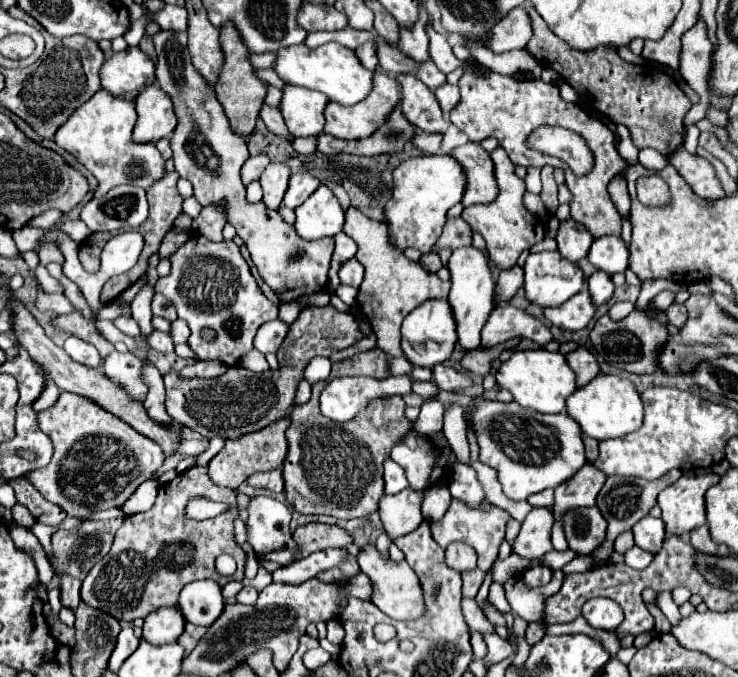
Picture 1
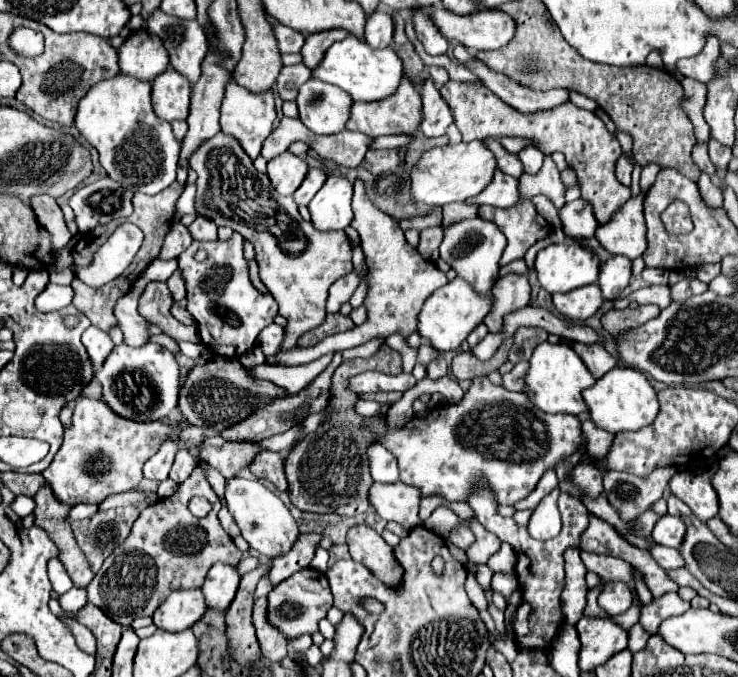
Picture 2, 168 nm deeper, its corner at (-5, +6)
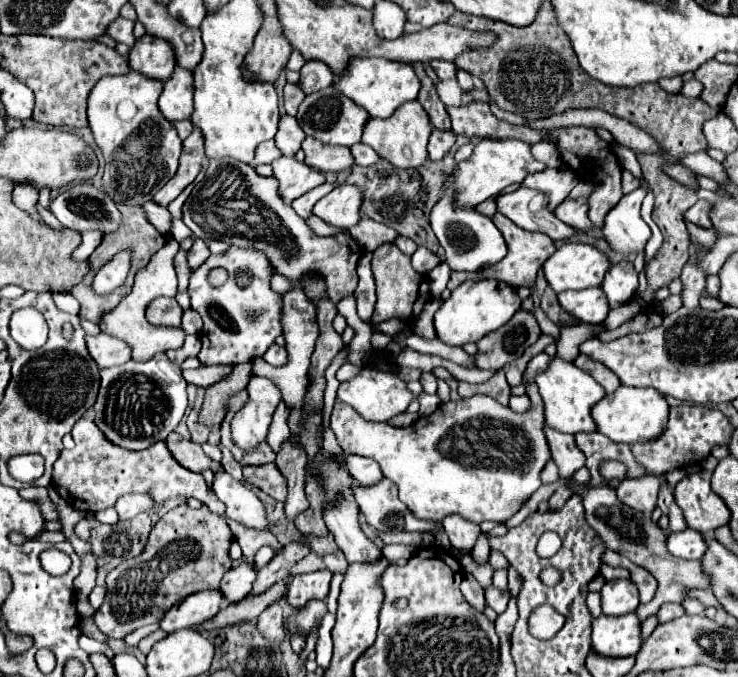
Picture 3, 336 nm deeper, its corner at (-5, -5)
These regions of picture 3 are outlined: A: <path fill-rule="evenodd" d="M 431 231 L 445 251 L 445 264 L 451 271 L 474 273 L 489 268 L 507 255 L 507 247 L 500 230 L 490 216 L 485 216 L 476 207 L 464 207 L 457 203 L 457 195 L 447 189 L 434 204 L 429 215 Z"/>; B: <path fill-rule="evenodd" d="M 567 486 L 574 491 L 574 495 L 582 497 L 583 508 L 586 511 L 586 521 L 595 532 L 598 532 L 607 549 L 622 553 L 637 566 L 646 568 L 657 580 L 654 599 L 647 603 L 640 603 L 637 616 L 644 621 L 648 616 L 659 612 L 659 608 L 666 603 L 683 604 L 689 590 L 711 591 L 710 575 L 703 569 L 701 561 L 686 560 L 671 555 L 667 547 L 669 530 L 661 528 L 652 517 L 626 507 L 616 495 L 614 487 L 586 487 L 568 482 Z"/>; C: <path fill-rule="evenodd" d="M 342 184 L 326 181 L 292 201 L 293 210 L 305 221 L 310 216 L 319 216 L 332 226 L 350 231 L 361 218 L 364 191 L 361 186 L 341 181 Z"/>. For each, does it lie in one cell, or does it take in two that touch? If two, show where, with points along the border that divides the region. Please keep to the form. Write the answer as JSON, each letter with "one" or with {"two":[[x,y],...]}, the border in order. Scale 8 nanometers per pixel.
{"A":"one","B":"one","C":{"two":[[335,184],[313,206],[313,214]]}}

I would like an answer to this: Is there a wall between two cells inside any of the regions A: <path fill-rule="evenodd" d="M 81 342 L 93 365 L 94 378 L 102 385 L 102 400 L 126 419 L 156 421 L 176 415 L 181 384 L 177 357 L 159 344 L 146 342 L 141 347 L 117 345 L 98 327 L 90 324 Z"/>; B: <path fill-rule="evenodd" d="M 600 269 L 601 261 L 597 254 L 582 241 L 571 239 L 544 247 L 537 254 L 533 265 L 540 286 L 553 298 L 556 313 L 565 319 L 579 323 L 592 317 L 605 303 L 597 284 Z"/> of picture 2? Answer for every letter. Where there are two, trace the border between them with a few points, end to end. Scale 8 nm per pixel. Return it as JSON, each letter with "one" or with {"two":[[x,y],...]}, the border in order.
{"A":{"two":[[115,346],[103,360],[94,373]]},"B":{"two":[[596,283],[586,284],[568,292],[554,292],[551,295]]}}

